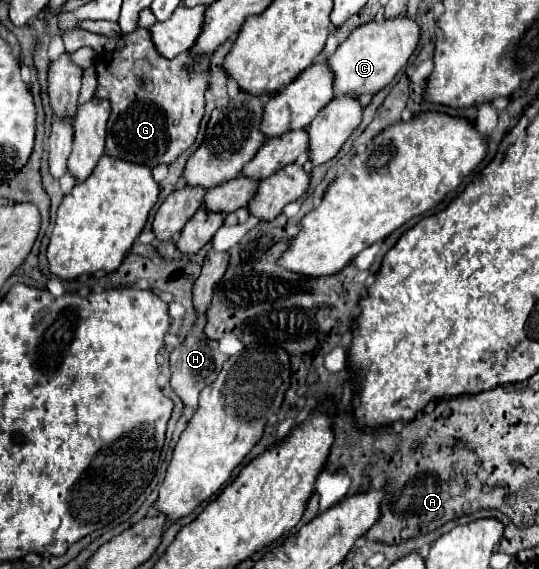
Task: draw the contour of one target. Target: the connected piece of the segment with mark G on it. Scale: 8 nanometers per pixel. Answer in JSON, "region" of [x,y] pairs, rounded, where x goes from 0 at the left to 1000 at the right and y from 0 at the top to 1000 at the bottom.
{"region":[[[276,53],[224,60],[232,81],[191,91],[176,105],[184,151],[176,169],[206,179],[206,207],[199,214],[202,274],[239,285],[291,292],[317,288],[365,243],[369,214],[380,197],[380,158],[388,155],[391,95],[358,102],[354,88],[325,105],[302,102],[276,63]]]}

